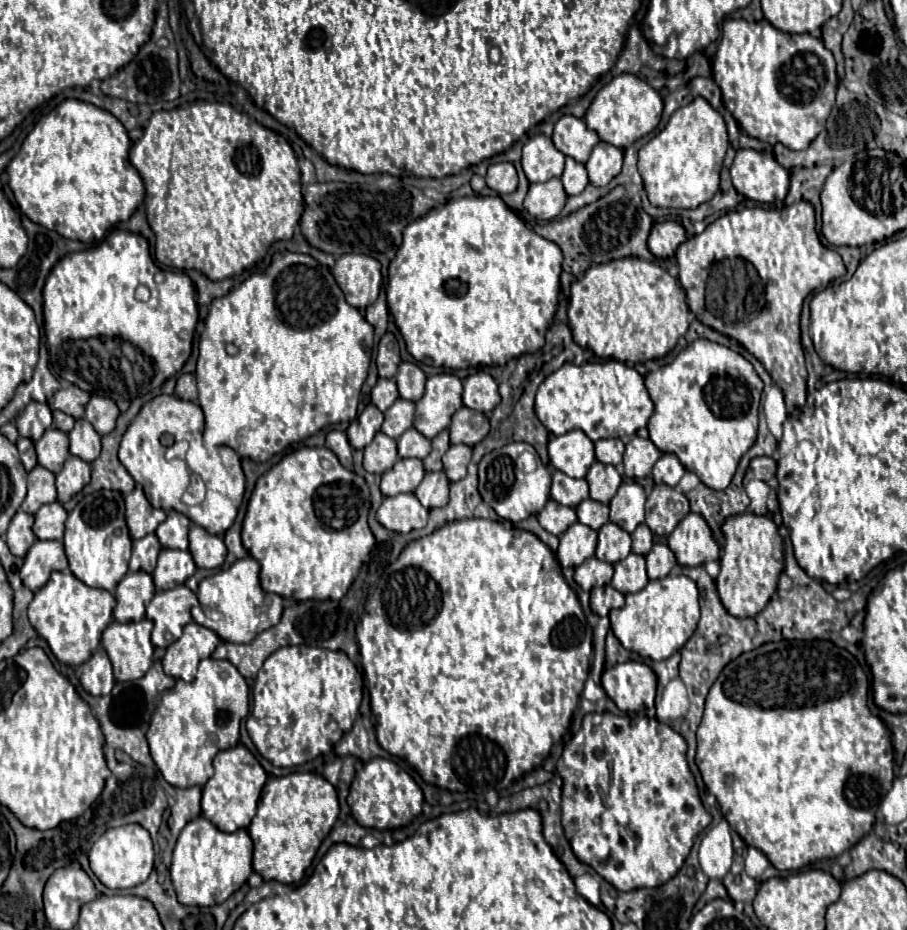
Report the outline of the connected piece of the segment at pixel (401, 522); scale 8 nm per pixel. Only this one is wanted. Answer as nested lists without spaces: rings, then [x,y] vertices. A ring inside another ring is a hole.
[[[401,493],[395,497],[385,497],[377,511],[377,521],[395,533],[409,533],[413,529],[423,529],[427,525],[427,513],[413,493]]]

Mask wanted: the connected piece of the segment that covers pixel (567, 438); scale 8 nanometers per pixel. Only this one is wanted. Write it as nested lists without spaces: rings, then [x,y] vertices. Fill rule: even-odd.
[[[579,429],[549,439],[551,465],[573,479],[583,479],[595,463],[593,441]]]

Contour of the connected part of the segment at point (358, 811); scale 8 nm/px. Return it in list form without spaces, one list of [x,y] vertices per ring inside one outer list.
[[[375,757],[375,759],[363,763],[361,771],[355,775],[355,779],[349,787],[347,803],[351,807],[353,819],[361,827],[391,831],[391,829],[405,827],[407,823],[413,821],[413,817],[417,817],[421,813],[423,793],[417,787],[417,783],[397,763],[383,759],[383,757]]]

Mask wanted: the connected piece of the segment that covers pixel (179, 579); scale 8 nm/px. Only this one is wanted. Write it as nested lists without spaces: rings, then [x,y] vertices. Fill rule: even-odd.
[[[161,549],[157,567],[153,571],[153,583],[157,589],[173,589],[183,585],[195,573],[195,561],[189,551]]]

